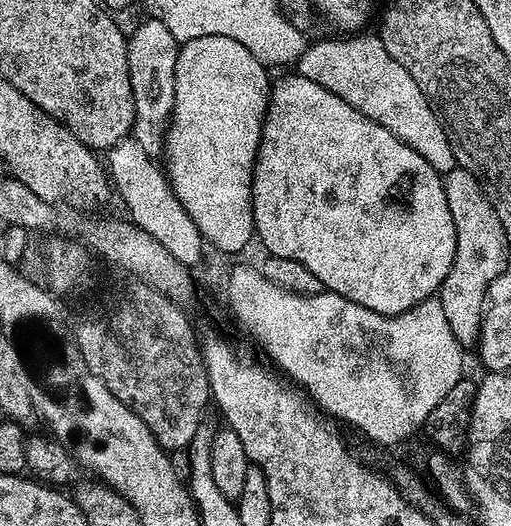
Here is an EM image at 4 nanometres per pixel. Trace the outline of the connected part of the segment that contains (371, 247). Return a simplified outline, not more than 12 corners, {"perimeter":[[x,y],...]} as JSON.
{"perimeter":[[296,72],[269,92],[253,228],[402,314],[457,247],[442,175]]}

